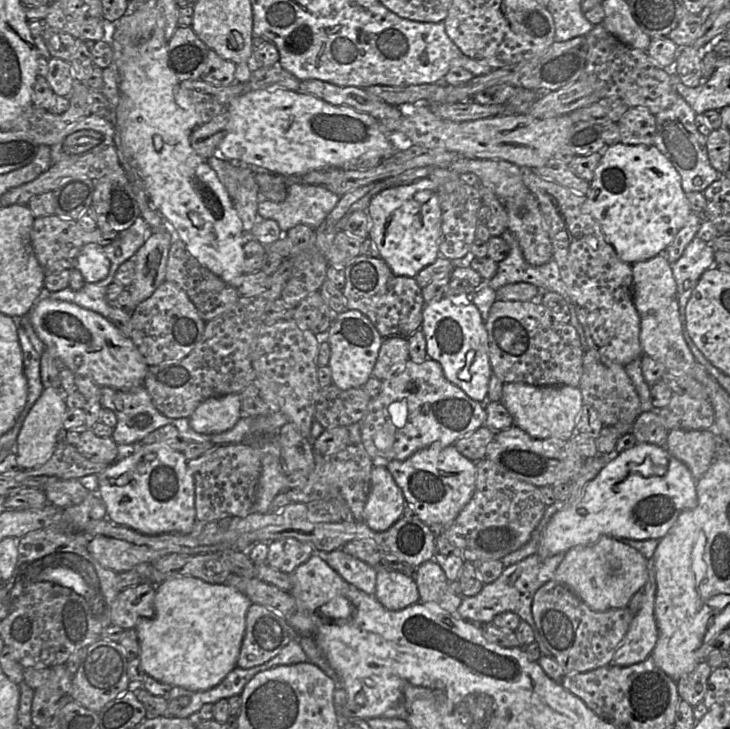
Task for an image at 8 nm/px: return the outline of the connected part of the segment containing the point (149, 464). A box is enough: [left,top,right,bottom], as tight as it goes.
[98,443,196,535]

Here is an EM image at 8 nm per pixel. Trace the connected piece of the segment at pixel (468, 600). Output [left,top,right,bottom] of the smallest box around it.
[456,553,565,657]

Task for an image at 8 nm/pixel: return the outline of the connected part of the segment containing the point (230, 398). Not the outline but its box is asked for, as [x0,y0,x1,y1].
[189,393,240,434]

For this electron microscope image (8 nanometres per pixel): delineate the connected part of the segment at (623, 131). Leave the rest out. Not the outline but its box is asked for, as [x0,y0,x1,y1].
[618,107,656,145]

